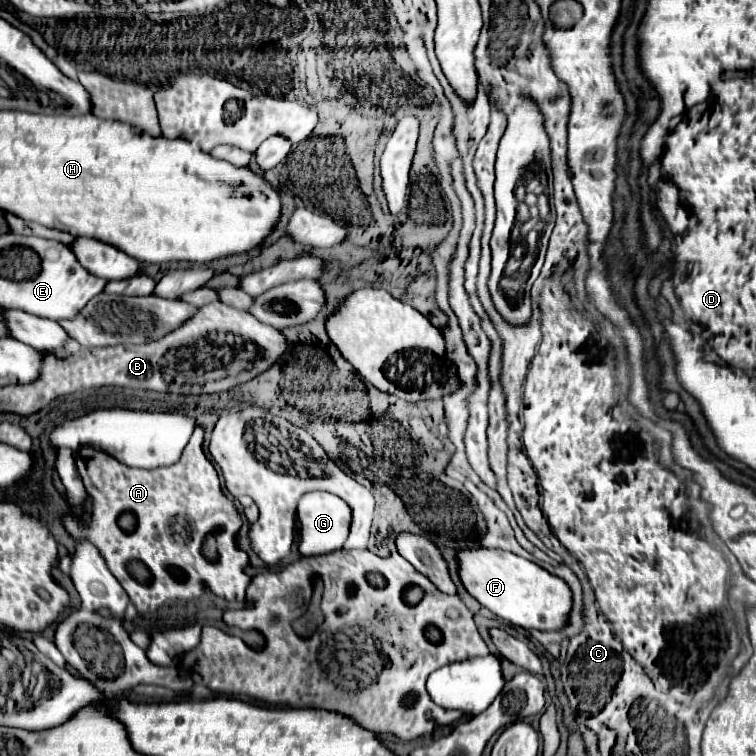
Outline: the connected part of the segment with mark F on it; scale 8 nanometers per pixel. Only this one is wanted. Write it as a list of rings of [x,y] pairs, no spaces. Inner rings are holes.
[[[462,550],[458,554],[460,580],[466,590],[498,618],[526,630],[562,630],[572,610],[570,586],[538,564],[502,550]]]

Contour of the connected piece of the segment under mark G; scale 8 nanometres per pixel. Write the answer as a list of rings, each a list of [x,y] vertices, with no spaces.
[[[308,492],[298,502],[298,524],[300,524],[300,552],[302,556],[328,554],[344,546],[350,532],[352,512],[350,506],[330,492]]]

